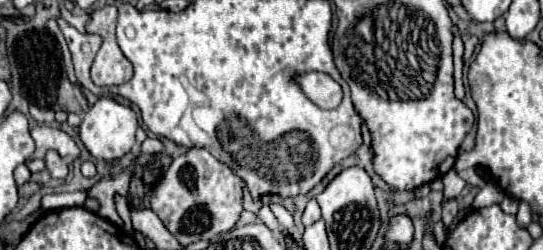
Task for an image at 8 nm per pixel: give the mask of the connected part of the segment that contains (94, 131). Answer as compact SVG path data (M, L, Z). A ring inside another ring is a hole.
M100 97L84 115L82 123L80 123L80 139L84 143L84 147L96 157L96 159L106 159L106 161L114 161L120 159L122 155L126 155L132 147L134 147L134 133L138 129L138 117L136 113L114 101L112 97Z

